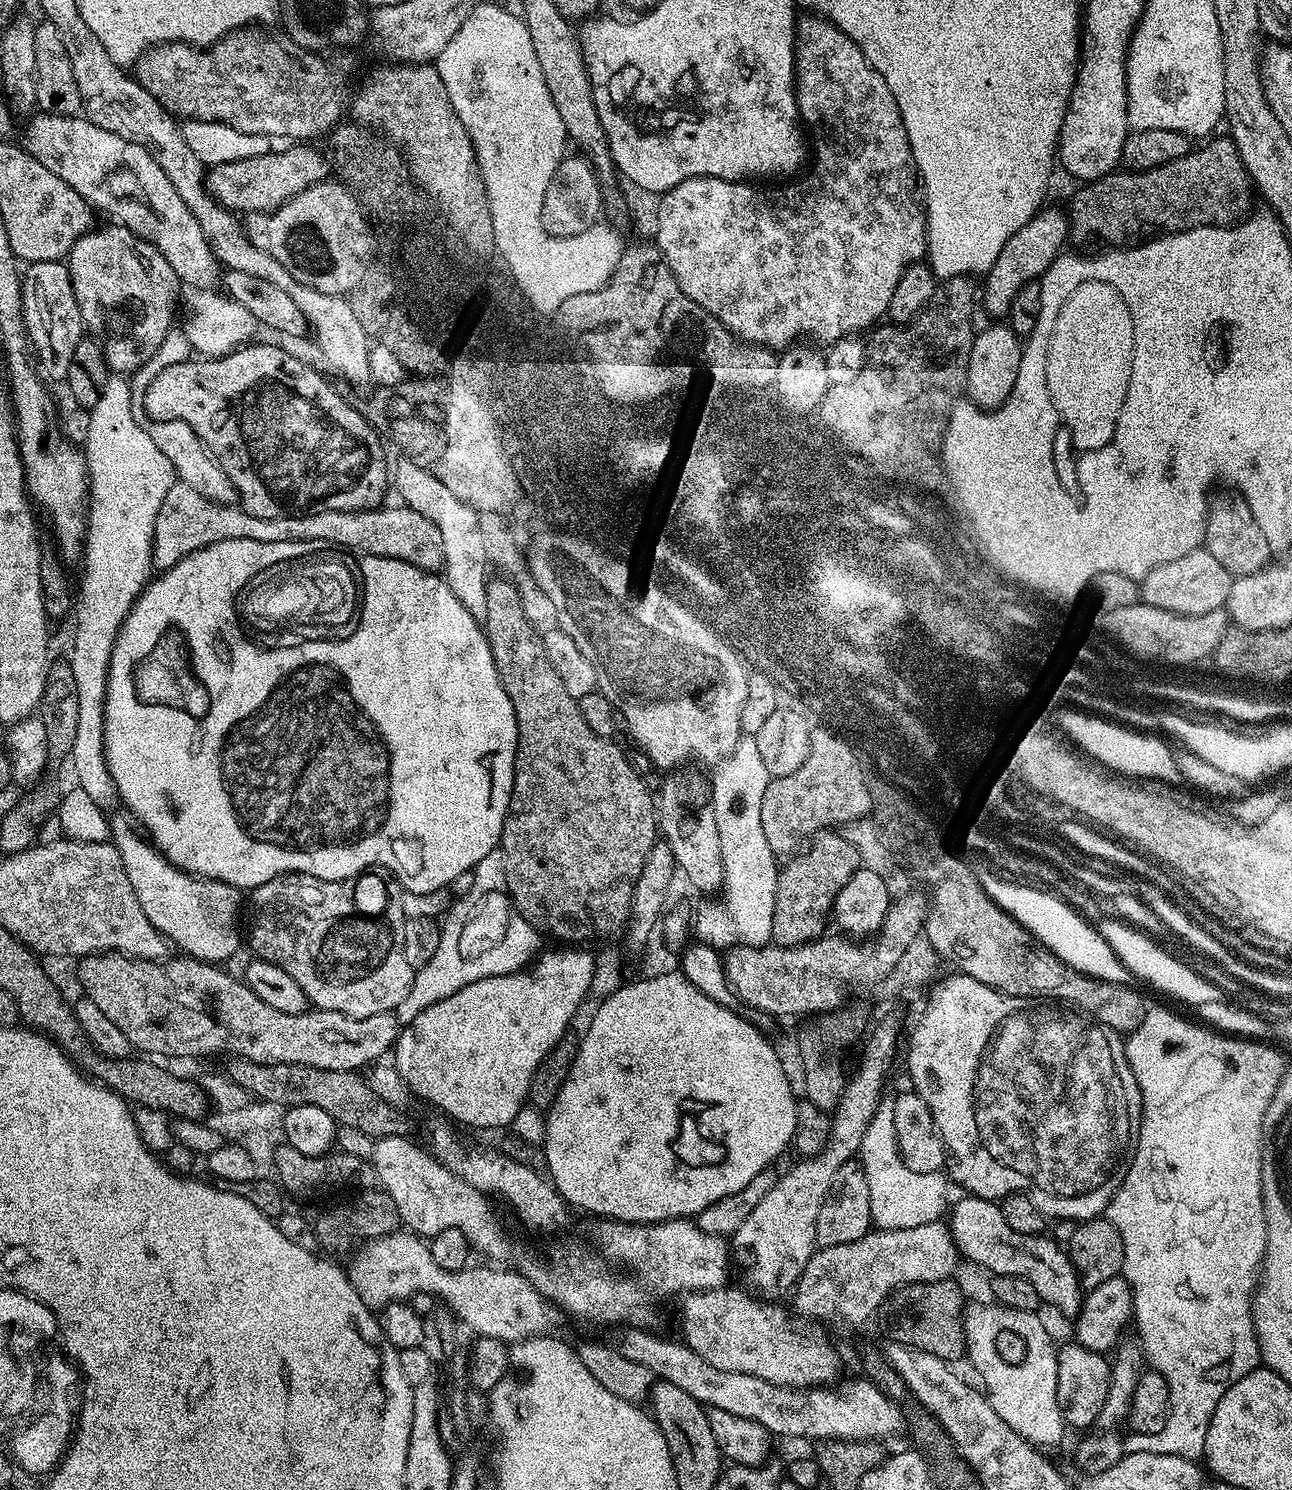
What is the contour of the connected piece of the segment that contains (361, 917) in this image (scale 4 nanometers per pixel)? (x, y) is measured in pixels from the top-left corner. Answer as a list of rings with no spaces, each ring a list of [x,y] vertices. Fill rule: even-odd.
[[[380,870],[361,872],[351,880],[323,880],[289,872],[251,889],[250,896],[252,925],[246,928],[247,943],[252,943],[259,959],[286,970],[302,986],[313,1009],[341,1012],[350,1018],[370,1018],[370,1014],[395,1013],[406,994],[410,994],[414,970],[404,953],[406,893],[399,879],[389,878]]]

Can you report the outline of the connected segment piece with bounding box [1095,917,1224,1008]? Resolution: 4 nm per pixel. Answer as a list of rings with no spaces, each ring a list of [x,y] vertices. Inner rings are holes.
[[[1112,918],[1097,921],[1095,927],[1109,948],[1113,950],[1113,954],[1117,956],[1127,973],[1132,972],[1152,987],[1164,994],[1178,998],[1180,1001],[1192,1006],[1192,1008],[1198,1008],[1205,1002],[1223,999],[1224,993],[1222,993],[1221,988],[1190,968],[1188,966],[1190,964],[1187,961],[1176,957],[1175,953],[1171,951],[1166,952],[1150,937],[1138,930],[1134,930],[1133,925],[1121,919]]]

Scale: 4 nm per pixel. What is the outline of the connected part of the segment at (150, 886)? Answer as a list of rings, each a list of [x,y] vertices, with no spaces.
[[[113,815],[109,819],[110,842],[119,850],[126,878],[151,924],[175,947],[180,946],[185,955],[193,956],[196,960],[220,964],[224,962],[222,960],[232,957],[240,940],[242,944],[241,889],[211,877],[195,877],[174,867],[155,845],[139,838],[130,828],[131,819],[126,818]]]

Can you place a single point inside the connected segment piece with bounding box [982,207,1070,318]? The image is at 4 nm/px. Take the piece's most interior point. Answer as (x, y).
(1029, 253)

